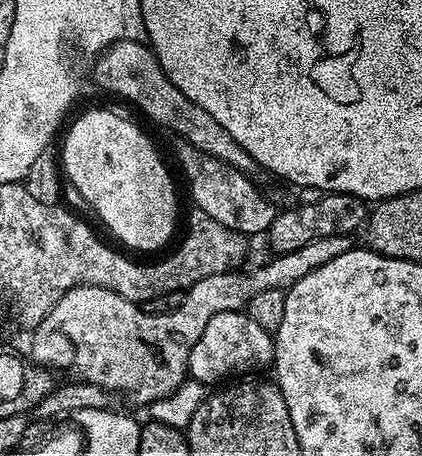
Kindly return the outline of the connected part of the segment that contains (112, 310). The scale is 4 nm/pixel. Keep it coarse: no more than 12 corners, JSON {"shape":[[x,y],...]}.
{"shape":[[313,239],[145,311],[97,285],[54,303],[31,356],[147,407],[188,377],[214,315],[354,248]]}

